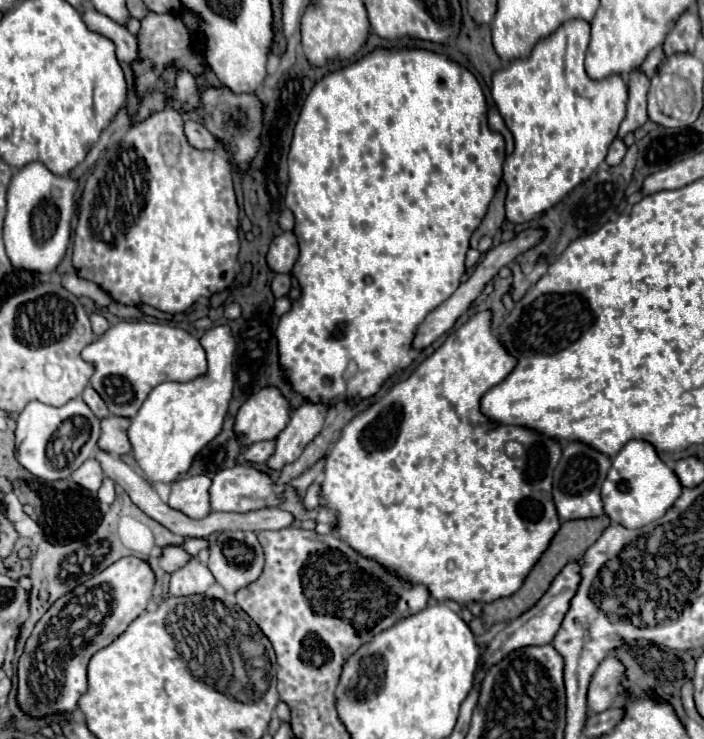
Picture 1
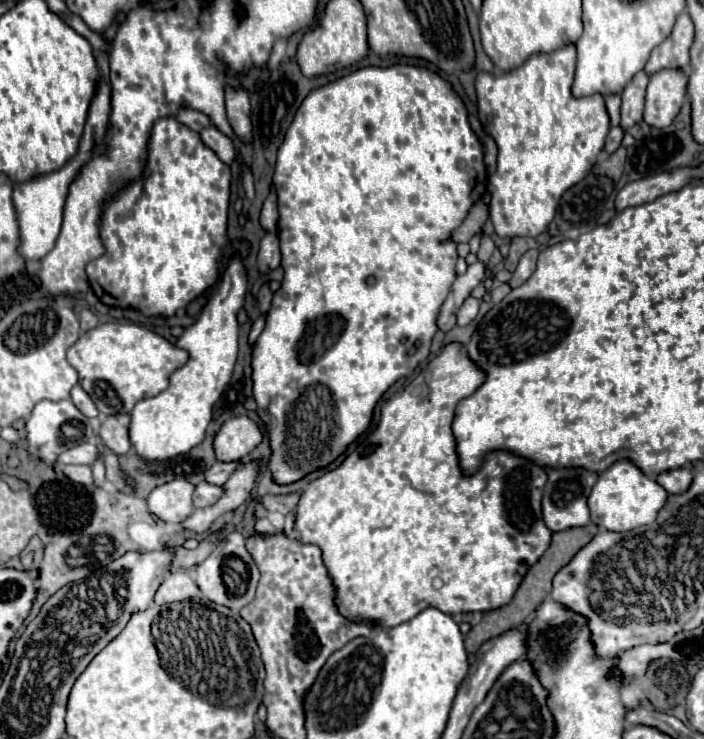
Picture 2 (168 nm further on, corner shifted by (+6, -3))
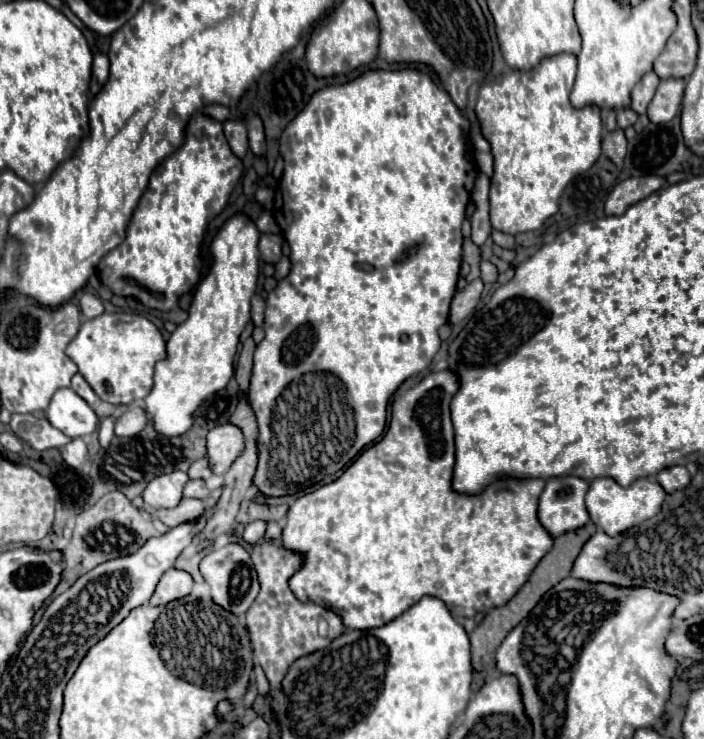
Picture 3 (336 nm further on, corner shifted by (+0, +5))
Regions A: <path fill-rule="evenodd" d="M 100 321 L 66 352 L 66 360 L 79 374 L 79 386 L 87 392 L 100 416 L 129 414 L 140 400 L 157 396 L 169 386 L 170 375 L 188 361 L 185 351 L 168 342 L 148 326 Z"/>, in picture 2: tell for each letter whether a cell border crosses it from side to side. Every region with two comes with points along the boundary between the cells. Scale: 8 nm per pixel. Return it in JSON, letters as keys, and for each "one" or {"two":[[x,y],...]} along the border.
{"A":"one"}

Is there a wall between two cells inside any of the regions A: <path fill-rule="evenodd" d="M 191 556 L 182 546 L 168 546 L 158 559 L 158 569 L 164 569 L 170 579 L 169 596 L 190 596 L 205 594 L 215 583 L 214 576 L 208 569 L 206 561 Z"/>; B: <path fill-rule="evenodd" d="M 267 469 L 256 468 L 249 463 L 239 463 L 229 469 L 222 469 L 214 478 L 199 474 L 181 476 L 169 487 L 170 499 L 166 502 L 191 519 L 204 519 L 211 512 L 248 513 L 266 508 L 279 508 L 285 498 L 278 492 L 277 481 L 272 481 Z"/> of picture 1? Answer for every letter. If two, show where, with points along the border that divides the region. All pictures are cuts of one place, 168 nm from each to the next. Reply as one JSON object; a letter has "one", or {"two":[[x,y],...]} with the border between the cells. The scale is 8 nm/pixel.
{"A":{"two":[[191,557],[179,567],[168,575]]},"B":{"two":[[212,478],[209,486],[209,505],[211,511]]}}

